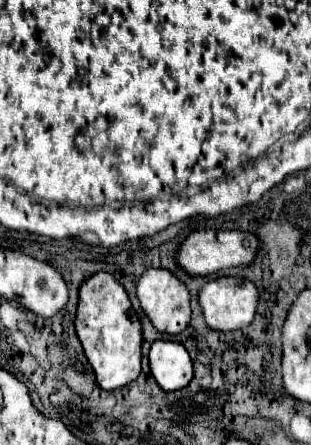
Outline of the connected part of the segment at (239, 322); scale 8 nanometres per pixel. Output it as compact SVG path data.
M223 276L205 284L199 302L209 328L229 332L241 330L253 322L259 306L259 294L253 282Z

